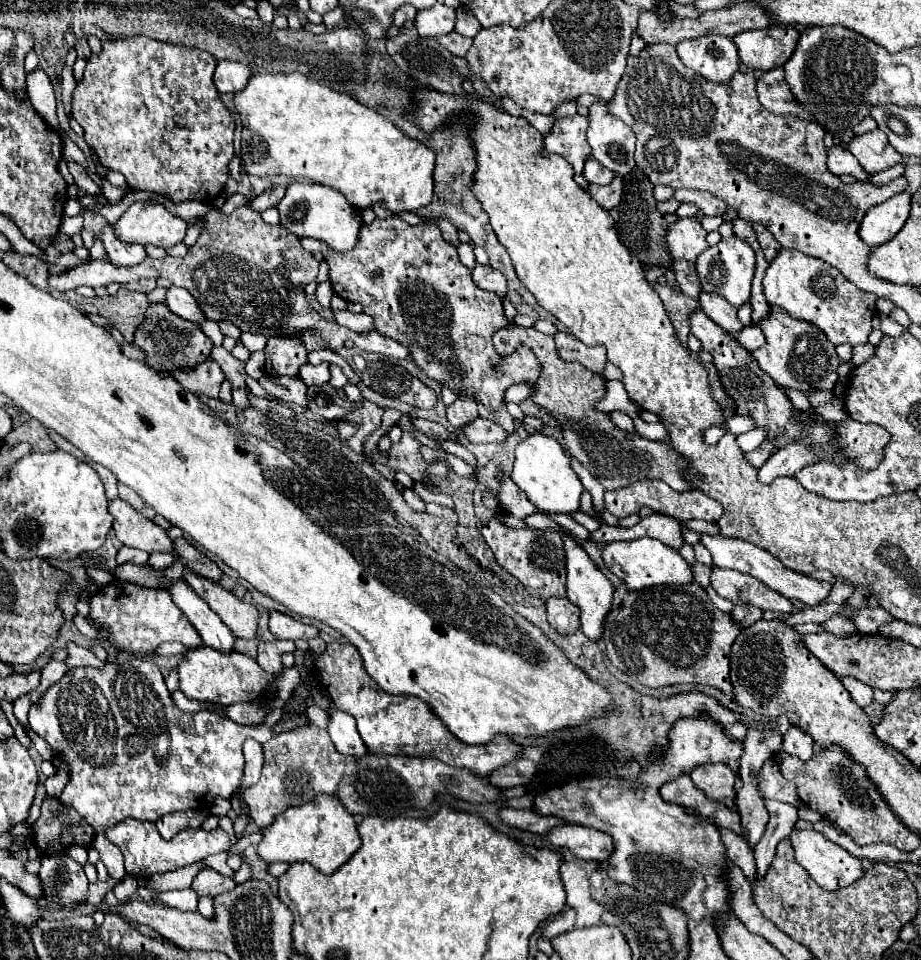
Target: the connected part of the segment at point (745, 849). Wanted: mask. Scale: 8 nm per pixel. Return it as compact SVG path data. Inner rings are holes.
M721 827L721 841L725 845L725 855L731 863L735 863L737 867L741 867L741 871L745 873L747 879L753 879L755 875L755 861L753 861L753 849L747 843L747 839L731 829Z

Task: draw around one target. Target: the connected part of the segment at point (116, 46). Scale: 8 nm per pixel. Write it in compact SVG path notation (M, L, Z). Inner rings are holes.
M119 37L119 39L103 41L101 53L99 55L93 53L87 59L83 81L73 91L73 101L71 101L73 117L85 129L85 141L99 155L101 165L107 167L107 169L113 169L113 171L121 171L131 189L167 193L173 203L181 203L181 201L189 201L189 199L195 199L195 201L211 201L211 199L215 199L225 187L225 181L229 177L227 167L229 167L229 161L235 157L235 151L233 151L235 119L231 117L231 113L227 111L225 103L221 101L221 97L219 97L219 93L215 89L215 83L213 83L215 65L217 65L217 61L211 59L211 55L207 55L207 51L199 51L195 47L179 47L179 45L155 41L155 39L149 39L149 37Z

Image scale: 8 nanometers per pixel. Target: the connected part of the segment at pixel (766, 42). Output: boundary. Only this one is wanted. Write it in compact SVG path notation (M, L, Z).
M769 27L759 31L743 31L735 35L735 45L741 61L753 71L769 71L771 67L783 67L793 55L799 43L799 31L795 27Z

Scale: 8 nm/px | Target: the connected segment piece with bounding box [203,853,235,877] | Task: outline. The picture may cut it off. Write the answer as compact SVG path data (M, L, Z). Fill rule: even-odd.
M219 853L219 855L213 855L213 857L205 859L203 863L211 865L211 869L215 869L215 871L219 871L219 873L223 873L223 875L229 877L235 873L235 871L233 869L229 869L229 865L227 865L227 853Z

